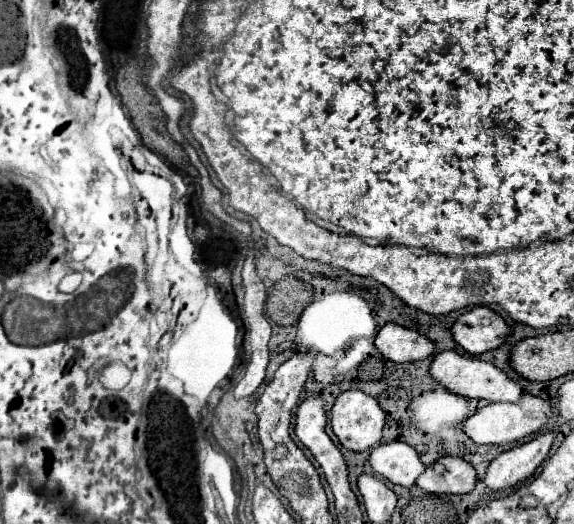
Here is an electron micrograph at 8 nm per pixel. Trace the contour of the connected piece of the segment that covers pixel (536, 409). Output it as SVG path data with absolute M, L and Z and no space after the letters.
M522 394L518 402L508 404L508 402L498 402L498 404L488 404L476 414L472 414L468 420L462 422L462 430L476 442L476 444L506 444L506 442L516 442L526 438L532 432L538 432L544 428L546 420L552 416L552 410L546 400L532 396L532 394Z

